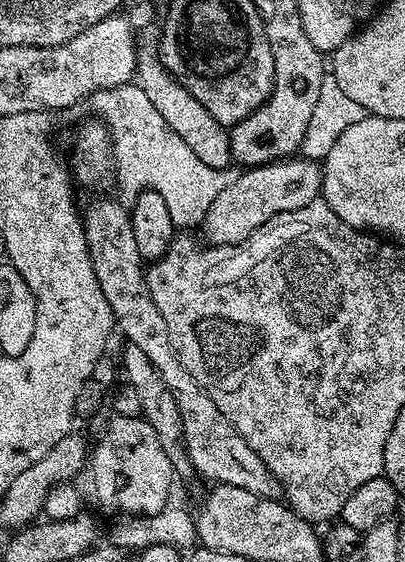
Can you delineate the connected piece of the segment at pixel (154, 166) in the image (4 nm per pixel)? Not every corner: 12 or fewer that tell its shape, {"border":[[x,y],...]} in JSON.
{"border":[[138,84],[92,94],[114,179],[153,190],[177,227],[226,185]]}

